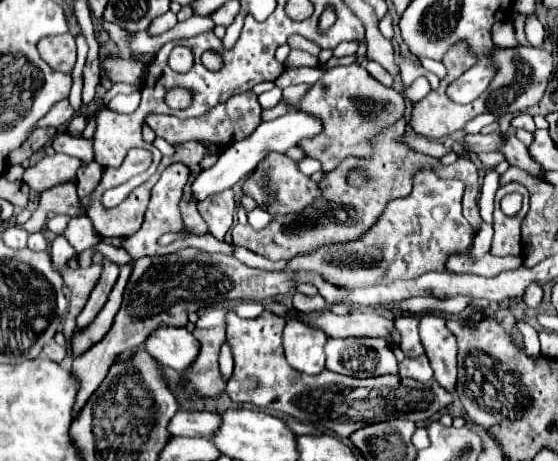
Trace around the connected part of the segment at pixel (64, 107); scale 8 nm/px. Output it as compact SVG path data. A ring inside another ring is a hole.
M61 100L35 126L55 126L55 128L59 128L67 120L71 120L71 116L73 116L73 108L71 108L69 100Z

